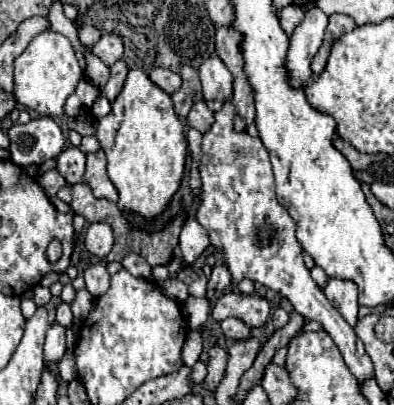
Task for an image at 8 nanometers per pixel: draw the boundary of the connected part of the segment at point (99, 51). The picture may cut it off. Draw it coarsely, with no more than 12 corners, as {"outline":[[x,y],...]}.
{"outline":[[103,35],[91,53],[107,67],[123,55],[123,43],[117,35]]}

